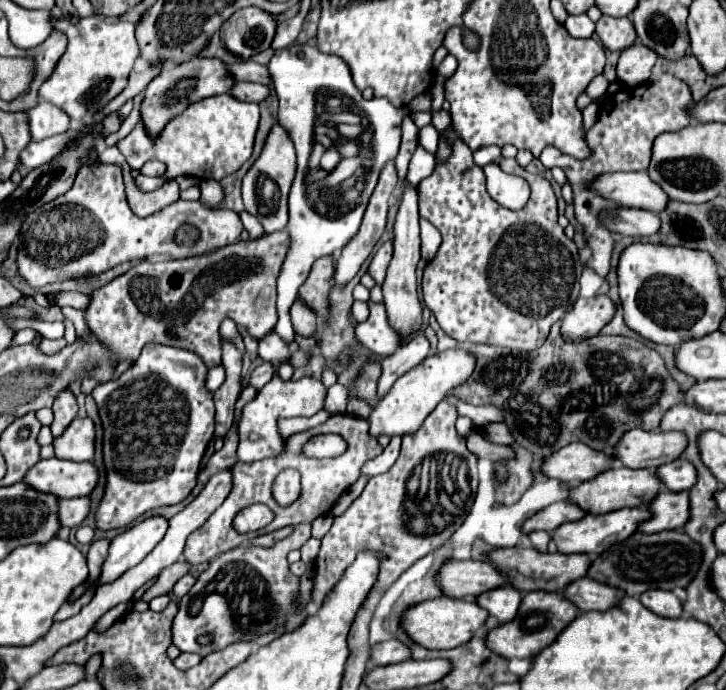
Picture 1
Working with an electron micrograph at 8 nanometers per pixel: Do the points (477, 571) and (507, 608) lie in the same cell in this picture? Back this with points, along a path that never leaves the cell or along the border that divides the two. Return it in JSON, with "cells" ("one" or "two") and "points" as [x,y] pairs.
{"cells":"two","points":[[476,599],[477,596],[483,595],[485,592],[490,592],[495,588],[502,588],[503,586],[508,585]]}

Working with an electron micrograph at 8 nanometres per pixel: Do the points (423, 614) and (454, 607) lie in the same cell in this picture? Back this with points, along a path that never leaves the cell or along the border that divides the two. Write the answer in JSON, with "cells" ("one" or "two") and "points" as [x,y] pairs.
{"cells":"one","points":[[426,617]]}

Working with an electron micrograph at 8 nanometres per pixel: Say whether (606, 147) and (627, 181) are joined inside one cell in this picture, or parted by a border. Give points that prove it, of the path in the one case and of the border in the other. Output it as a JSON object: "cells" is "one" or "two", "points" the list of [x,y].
{"cells":"two","points":[[622,207],[622,204],[607,200],[604,196],[596,193],[592,187],[594,181],[599,176],[615,172],[647,171]]}

